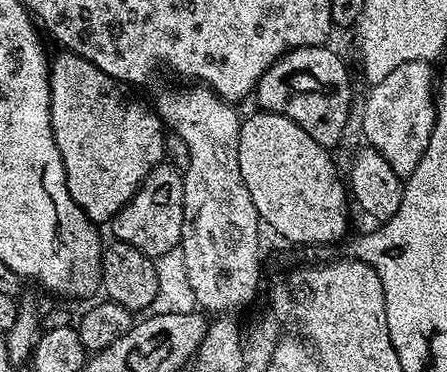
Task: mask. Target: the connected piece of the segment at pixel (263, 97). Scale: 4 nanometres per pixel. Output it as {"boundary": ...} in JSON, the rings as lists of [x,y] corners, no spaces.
{"boundary":[[[329,45],[294,47],[285,52],[266,69],[255,92],[260,110],[286,115],[327,149],[336,148],[340,143],[348,110],[355,98],[349,71],[331,48]]]}

